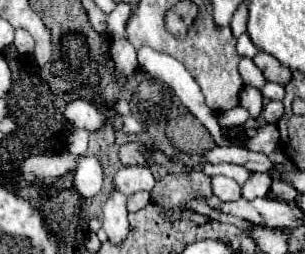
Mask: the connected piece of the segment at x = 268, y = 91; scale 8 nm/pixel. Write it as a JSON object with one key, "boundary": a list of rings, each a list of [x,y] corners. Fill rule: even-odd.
{"boundary":[[[267,82],[267,84],[261,88],[261,94],[263,94],[263,98],[267,98],[267,100],[283,100],[283,98],[285,98],[285,88],[283,88],[281,84]]]}

